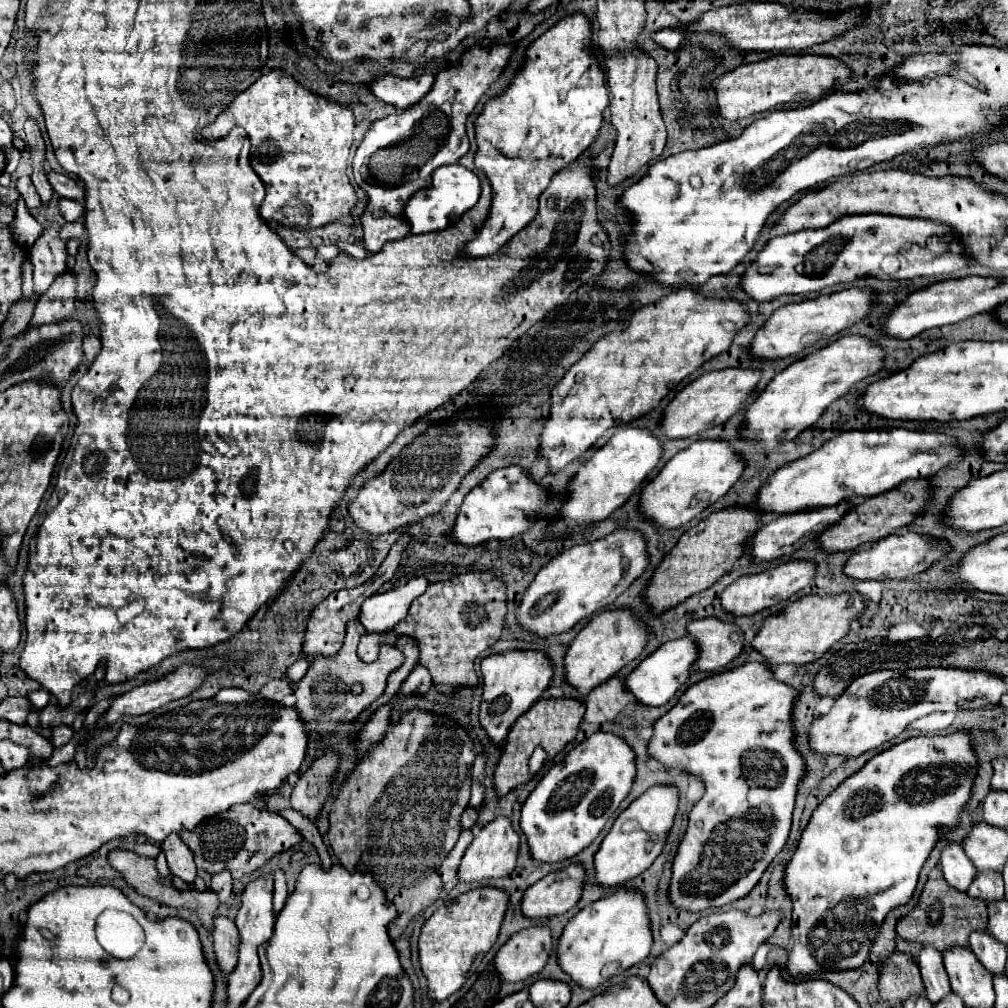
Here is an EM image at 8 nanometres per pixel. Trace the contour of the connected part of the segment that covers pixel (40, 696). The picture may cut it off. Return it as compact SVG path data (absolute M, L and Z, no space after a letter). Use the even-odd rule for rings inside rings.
M41 688L41 690L35 690L35 692L31 692L27 698L31 700L31 704L33 704L37 710L45 708L45 706L51 702L51 694L49 694L49 692L45 692L43 688Z

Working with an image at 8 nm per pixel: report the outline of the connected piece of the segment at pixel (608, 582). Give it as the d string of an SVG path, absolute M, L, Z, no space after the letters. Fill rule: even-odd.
M619 528L601 540L571 546L569 550L557 554L535 576L535 580L523 594L521 606L517 608L517 620L523 628L539 636L551 636L571 630L581 618L609 606L621 592L631 586L633 580L637 580L647 570L647 566L647 542L639 530ZM549 594L555 596L555 602L543 608L541 600Z

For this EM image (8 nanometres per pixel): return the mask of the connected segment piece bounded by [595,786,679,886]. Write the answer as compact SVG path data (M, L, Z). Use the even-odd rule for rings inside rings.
M653 786L641 798L631 802L631 806L619 814L609 834L603 838L599 852L595 854L595 870L599 884L603 886L623 884L625 880L645 872L661 854L667 834L675 822L677 808L679 798L673 786Z

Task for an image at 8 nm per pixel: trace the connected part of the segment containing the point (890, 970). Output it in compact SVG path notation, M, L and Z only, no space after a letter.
M895 952L889 962L879 966L879 994L883 1000L905 1000L913 994L921 996L925 992L919 966L913 962L911 956Z

